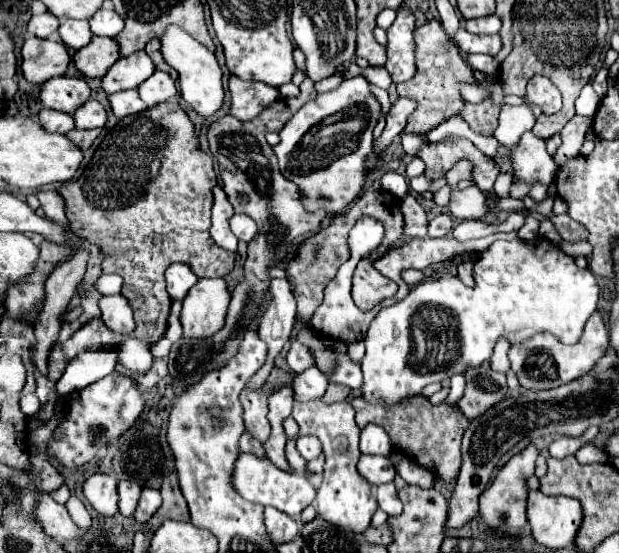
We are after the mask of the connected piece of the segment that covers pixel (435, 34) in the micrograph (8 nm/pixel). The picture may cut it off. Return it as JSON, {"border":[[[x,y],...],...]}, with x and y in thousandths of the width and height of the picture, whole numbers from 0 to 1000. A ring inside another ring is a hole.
{"border":[[[696,33],[683,47],[677,47],[670,54],[670,80],[674,80],[674,90],[670,90],[674,134],[664,145],[641,156],[641,166],[648,177],[670,177],[670,188],[674,188],[664,213],[658,217],[654,235],[674,239],[674,242],[690,242],[696,231],[719,221],[722,213],[745,206],[758,221],[761,235],[767,235],[771,242],[780,242],[780,246],[793,246],[803,228],[806,192],[800,192],[793,181],[787,181],[780,188],[758,188],[745,177],[742,156],[748,148],[767,148],[764,123],[745,101],[735,76],[722,69],[712,40],[706,33]]]}

